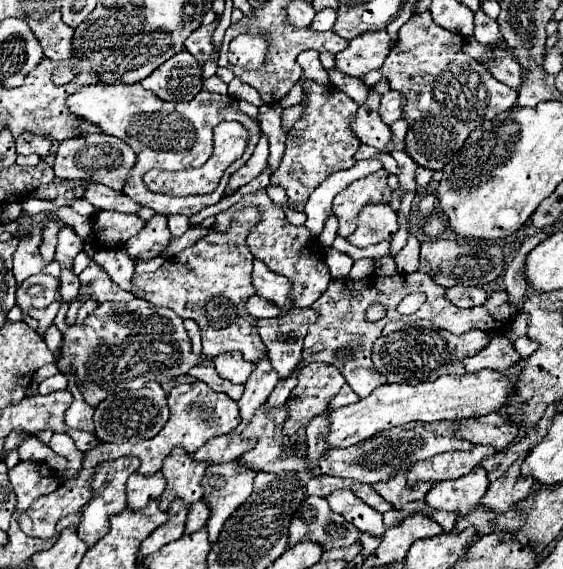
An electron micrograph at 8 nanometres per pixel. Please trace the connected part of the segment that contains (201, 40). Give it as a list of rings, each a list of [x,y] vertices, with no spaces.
[[[215,18],[215,22],[211,22],[209,26],[199,26],[187,40],[185,40],[185,48],[195,56],[195,60],[199,64],[205,64],[213,54],[215,54],[215,46],[213,46],[213,32],[219,24],[219,18]]]

